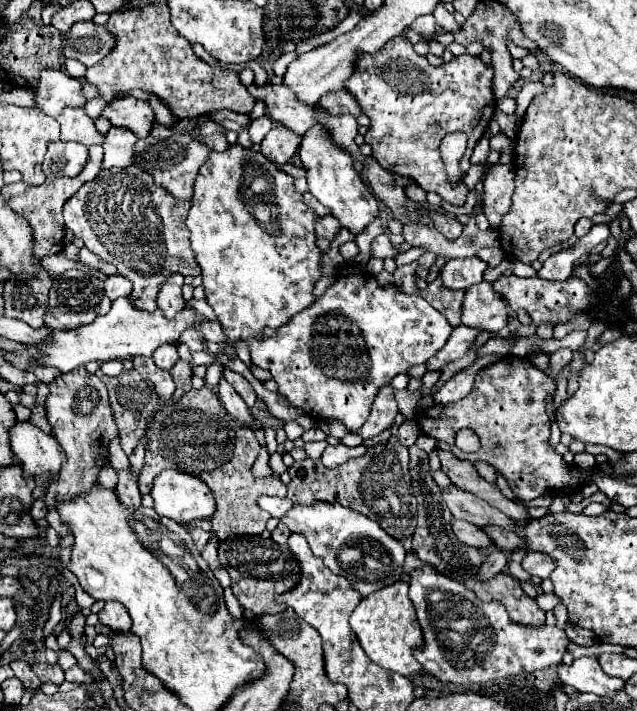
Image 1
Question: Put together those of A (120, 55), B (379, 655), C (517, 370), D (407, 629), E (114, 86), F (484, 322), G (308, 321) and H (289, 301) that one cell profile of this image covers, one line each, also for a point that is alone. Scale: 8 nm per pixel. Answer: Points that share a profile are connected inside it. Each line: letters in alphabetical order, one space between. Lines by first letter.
A E
B D
C
F
G
H

